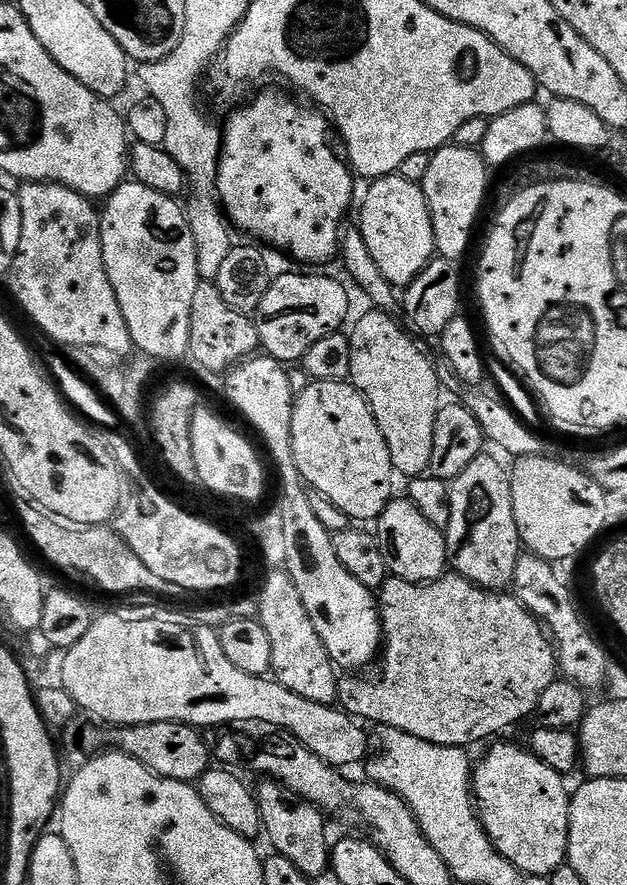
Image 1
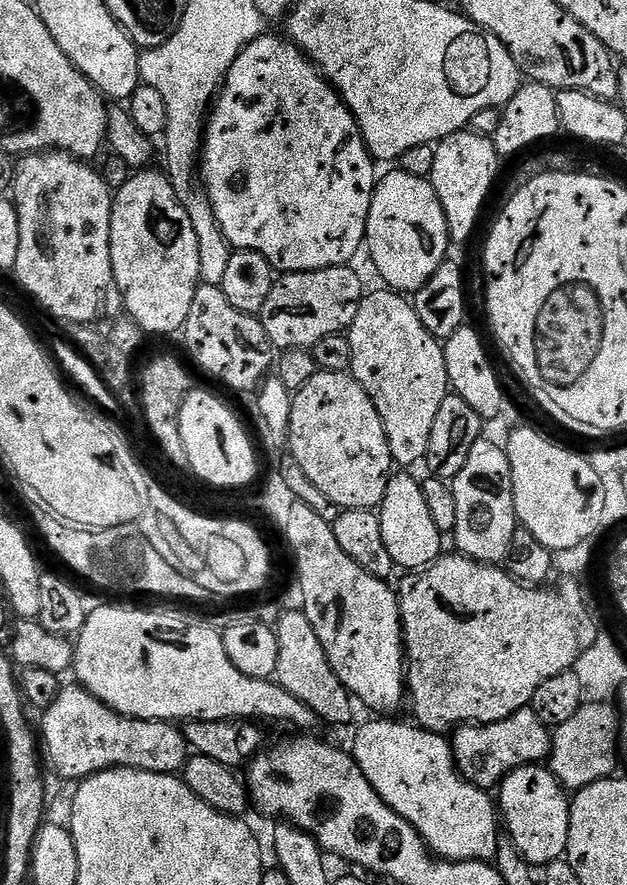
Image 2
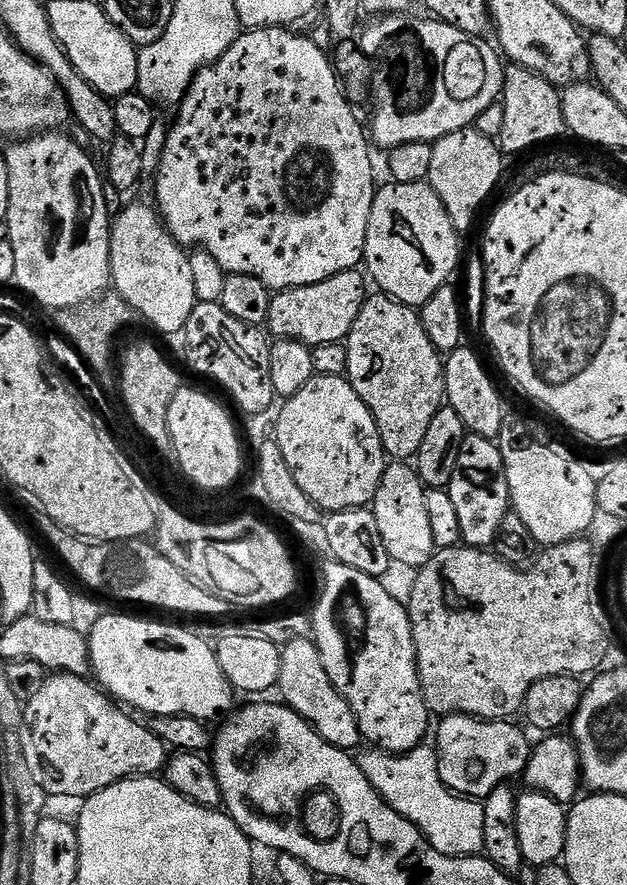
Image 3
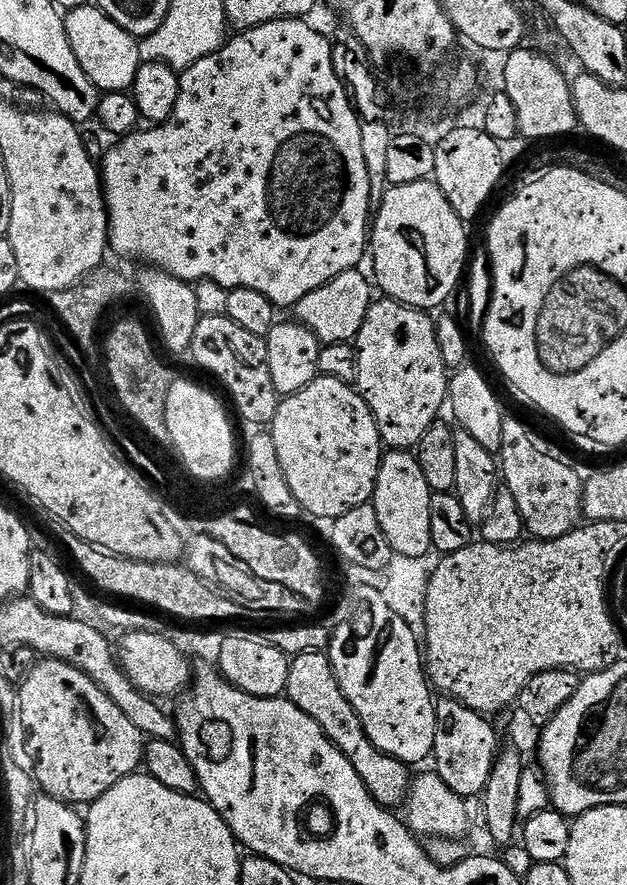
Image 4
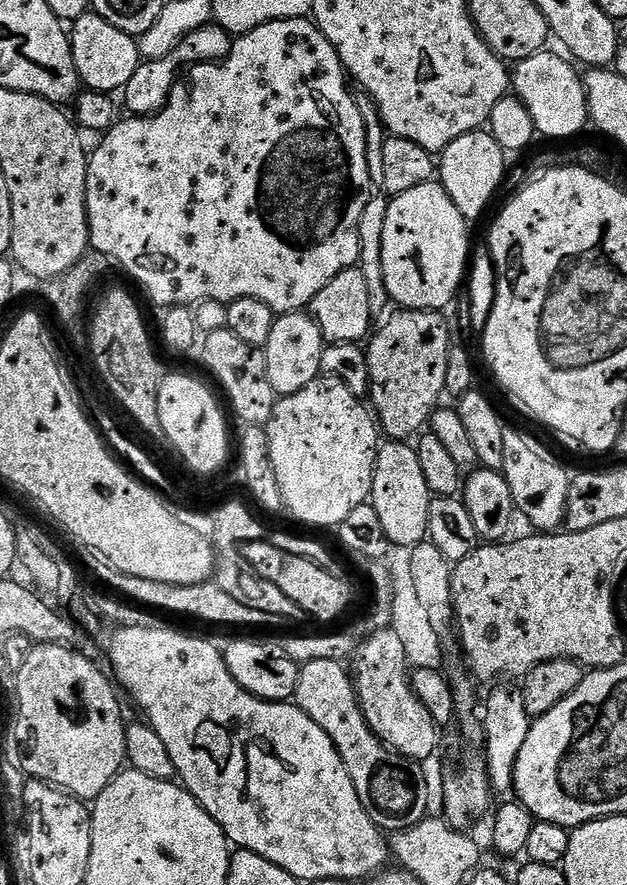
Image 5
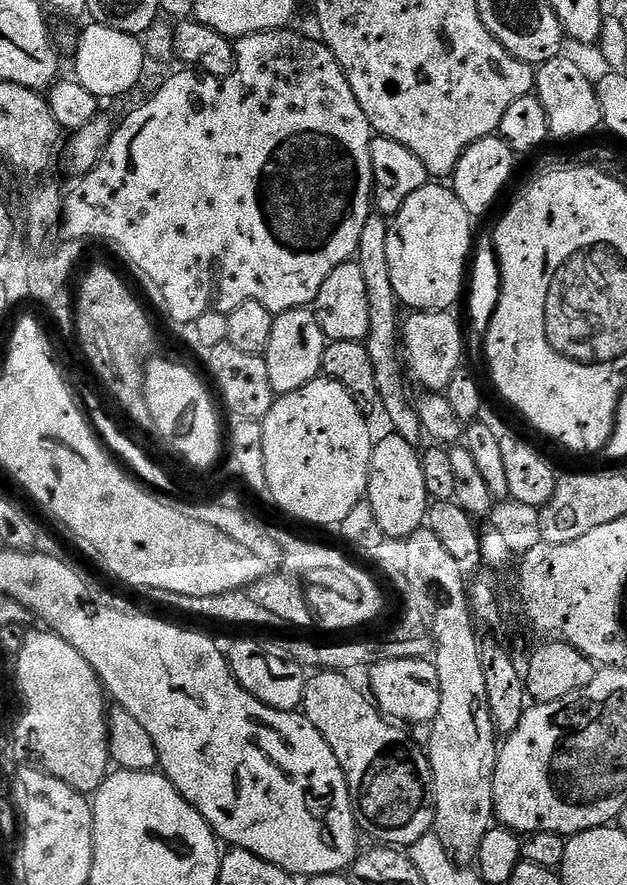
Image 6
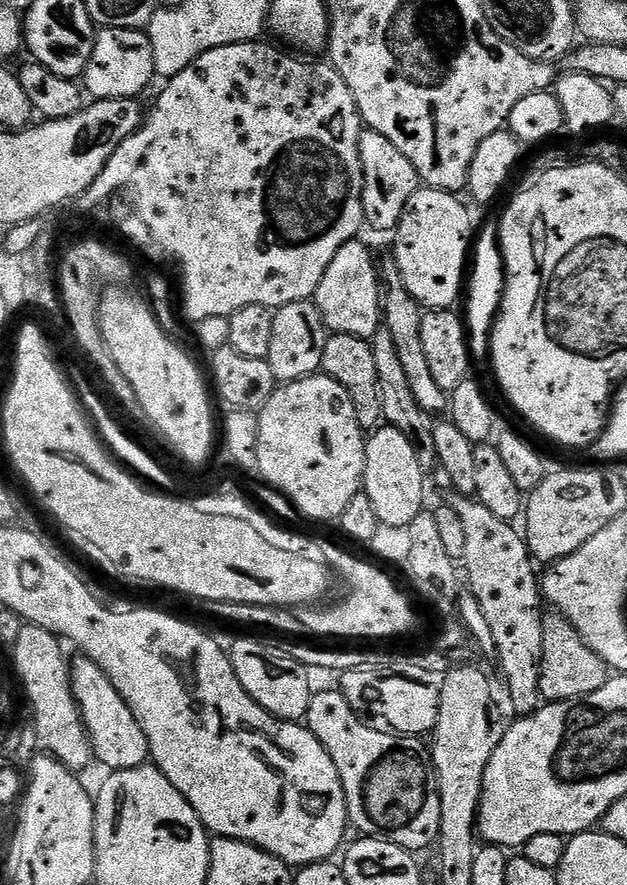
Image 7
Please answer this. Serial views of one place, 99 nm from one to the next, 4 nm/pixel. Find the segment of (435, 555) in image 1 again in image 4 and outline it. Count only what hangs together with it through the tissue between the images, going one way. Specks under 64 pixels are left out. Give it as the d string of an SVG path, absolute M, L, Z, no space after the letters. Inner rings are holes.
M388 450L380 457L380 469L376 479L376 489L370 501L372 509L378 514L378 523L382 526L382 534L386 534L386 542L390 542L395 555L406 555L408 558L421 559L433 549L430 538L430 502L433 491L427 485L417 457L408 450Z

